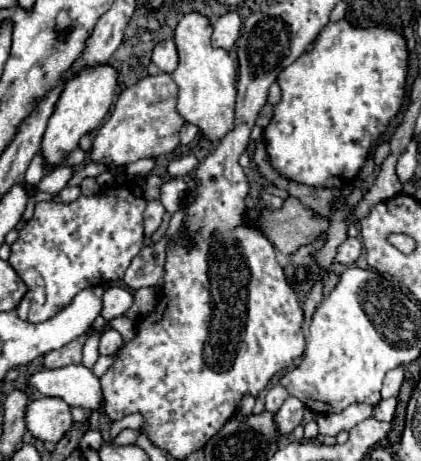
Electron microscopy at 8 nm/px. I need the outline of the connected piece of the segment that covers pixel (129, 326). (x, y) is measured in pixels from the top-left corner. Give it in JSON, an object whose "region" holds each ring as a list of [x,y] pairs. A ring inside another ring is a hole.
{"region":[[[115,317],[115,321],[111,321],[111,327],[117,329],[122,335],[124,346],[136,335],[137,326],[133,321],[129,321],[127,317]]]}

